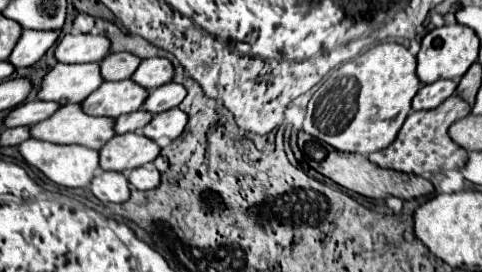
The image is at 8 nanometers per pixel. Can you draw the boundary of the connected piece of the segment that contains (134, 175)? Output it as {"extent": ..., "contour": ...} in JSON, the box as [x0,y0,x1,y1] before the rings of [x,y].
{"extent":[129,165,161,191],"contour":[[[145,165],[145,167],[137,167],[135,171],[129,173],[129,183],[141,191],[147,189],[155,189],[161,183],[161,171],[155,169],[153,165]]]}

